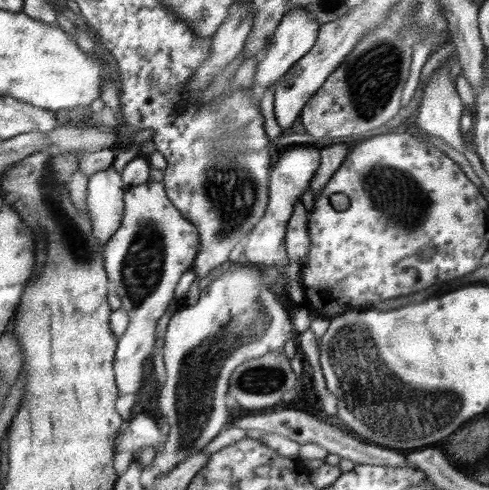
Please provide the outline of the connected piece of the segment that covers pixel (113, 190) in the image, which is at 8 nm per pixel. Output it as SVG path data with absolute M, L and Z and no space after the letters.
M113 166L89 177L86 205L93 234L100 244L105 244L120 227L125 208L125 188L121 173L116 172Z

